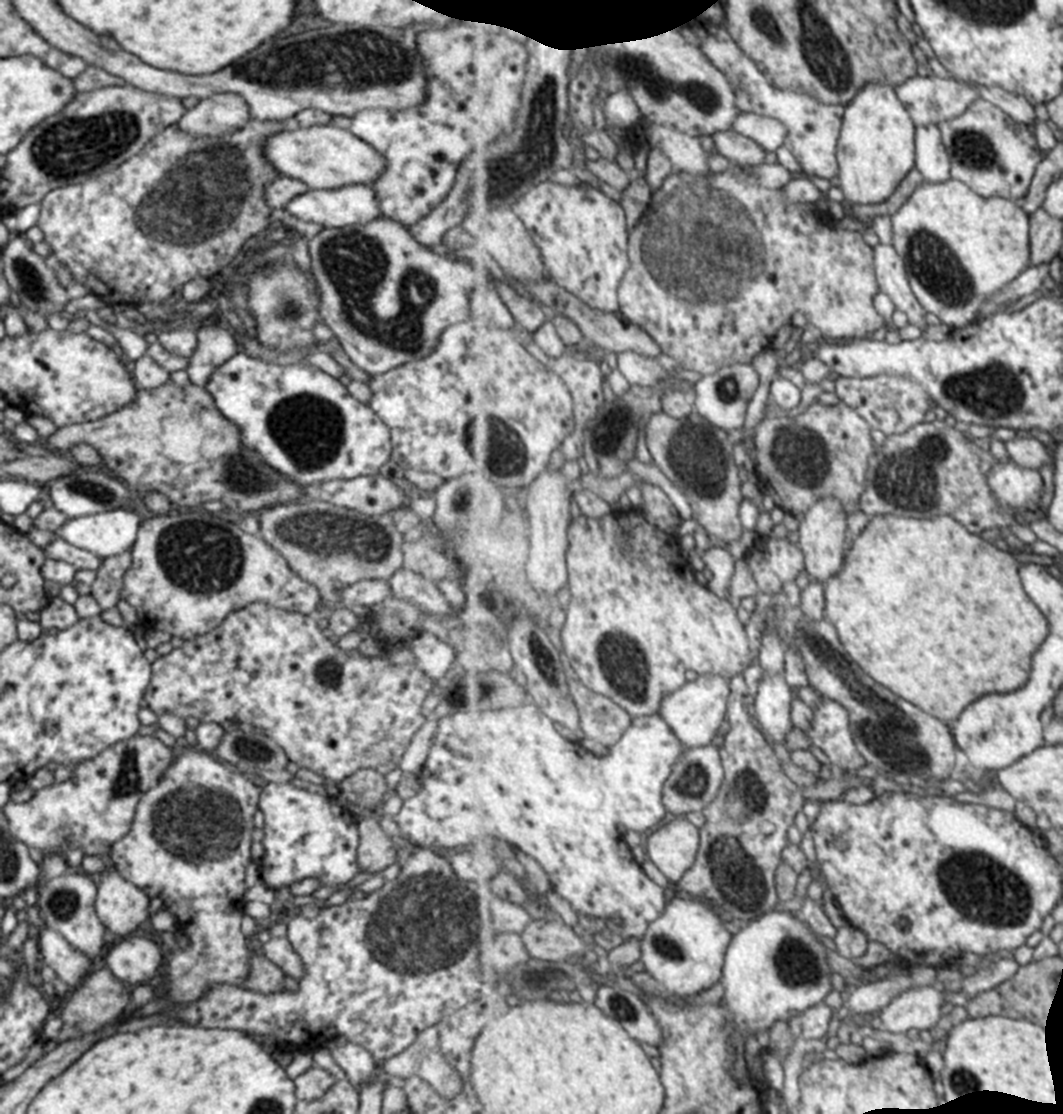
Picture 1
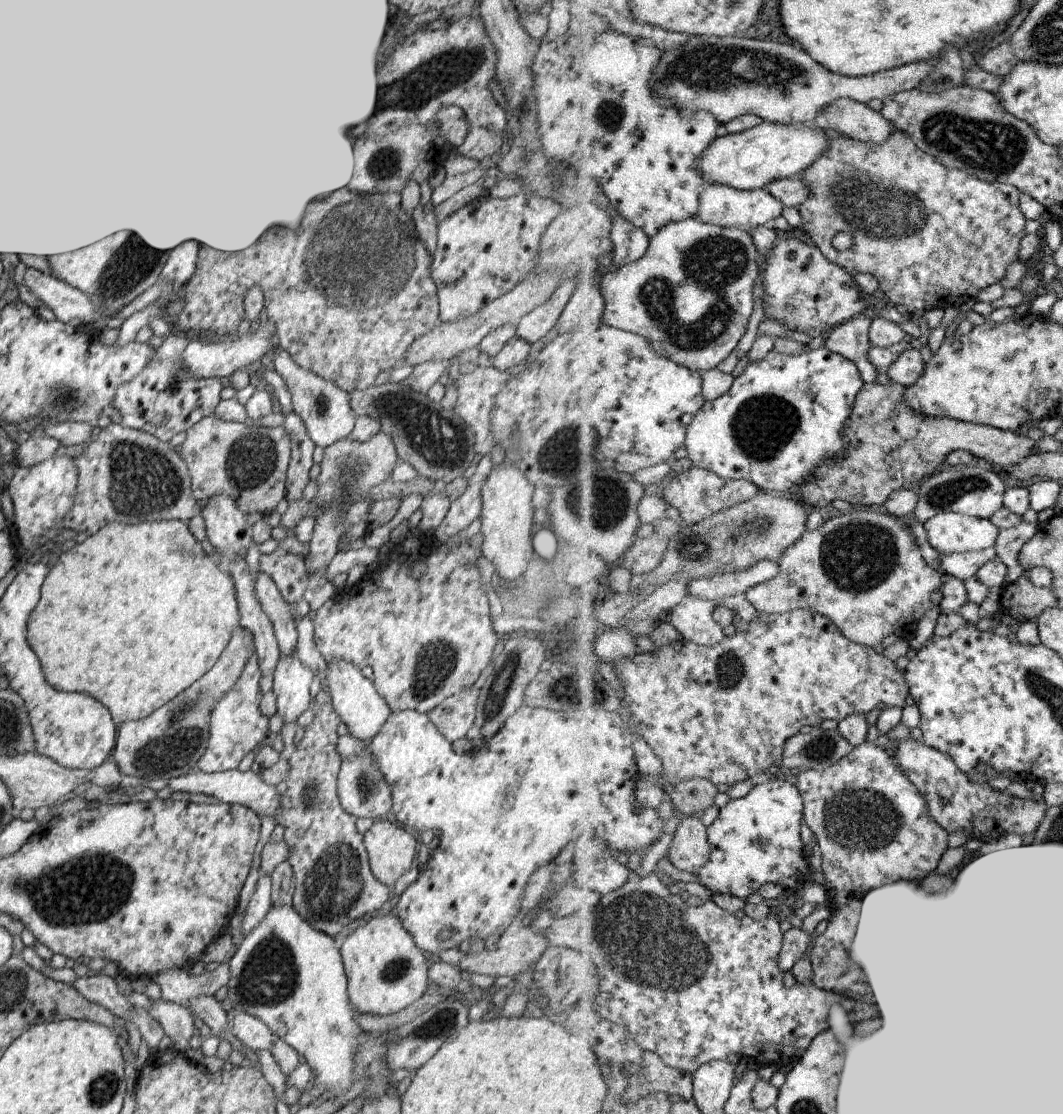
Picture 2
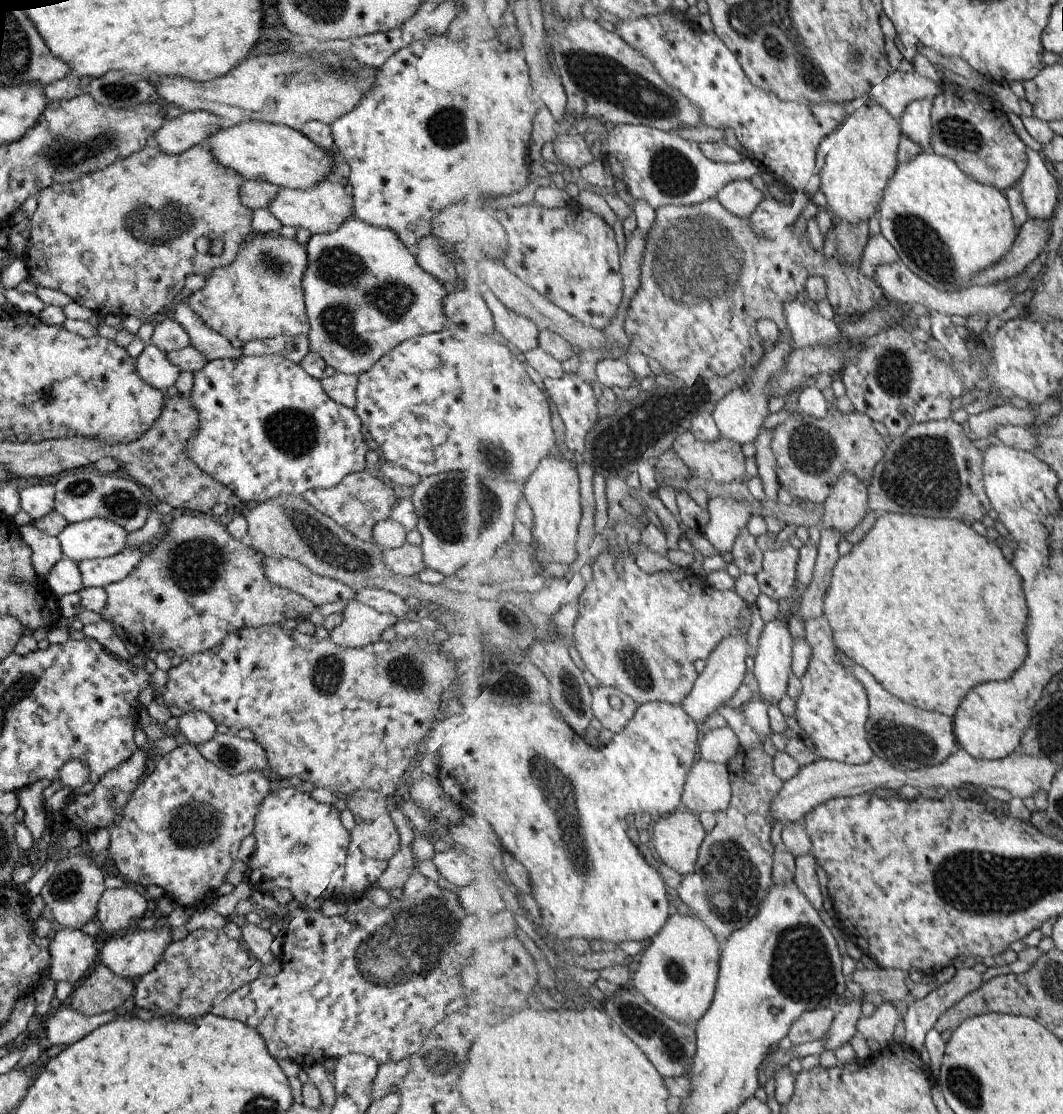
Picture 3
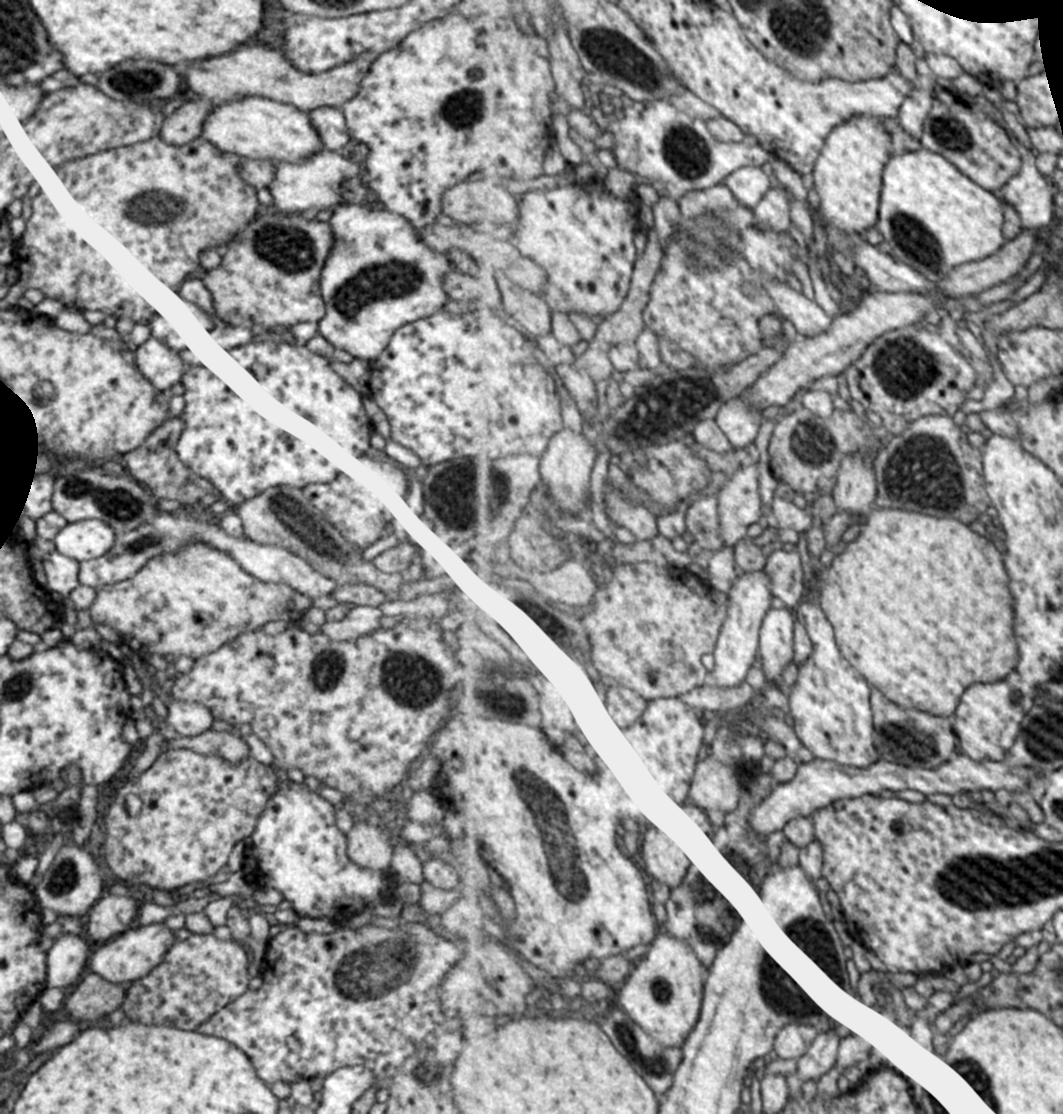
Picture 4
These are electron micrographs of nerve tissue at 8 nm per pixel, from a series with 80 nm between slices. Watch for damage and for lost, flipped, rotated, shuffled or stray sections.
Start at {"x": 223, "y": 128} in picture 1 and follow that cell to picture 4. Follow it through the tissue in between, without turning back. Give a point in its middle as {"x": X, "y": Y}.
{"x": 183, "y": 125}

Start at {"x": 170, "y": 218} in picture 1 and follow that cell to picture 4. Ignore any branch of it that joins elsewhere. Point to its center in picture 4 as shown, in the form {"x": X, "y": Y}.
{"x": 129, "y": 222}

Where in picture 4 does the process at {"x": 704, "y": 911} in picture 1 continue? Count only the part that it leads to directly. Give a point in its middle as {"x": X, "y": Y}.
{"x": 665, "y": 995}

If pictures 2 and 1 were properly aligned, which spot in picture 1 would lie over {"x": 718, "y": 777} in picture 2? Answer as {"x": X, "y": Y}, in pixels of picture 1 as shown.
{"x": 342, "y": 774}

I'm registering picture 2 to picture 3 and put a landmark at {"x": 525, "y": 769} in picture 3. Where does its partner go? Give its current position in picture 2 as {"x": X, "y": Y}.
{"x": 542, "y": 776}

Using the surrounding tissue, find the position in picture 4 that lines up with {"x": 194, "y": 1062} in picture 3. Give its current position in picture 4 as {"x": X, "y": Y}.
{"x": 177, "y": 1081}

